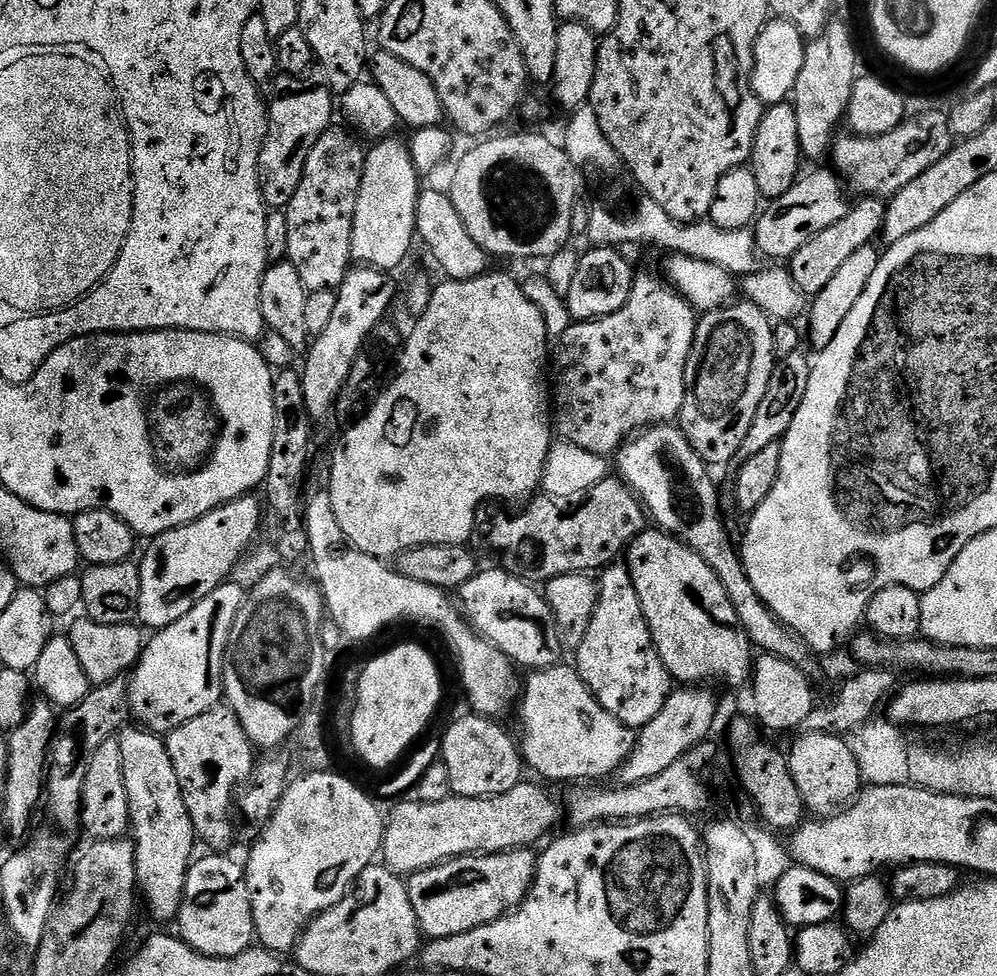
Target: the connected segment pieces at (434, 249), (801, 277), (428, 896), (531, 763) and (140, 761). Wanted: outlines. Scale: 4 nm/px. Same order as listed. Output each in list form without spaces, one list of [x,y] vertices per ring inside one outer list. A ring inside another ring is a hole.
[[[425,187],[416,203],[416,235],[419,243],[428,247],[436,264],[450,280],[473,280],[483,276],[490,268],[490,257],[466,230],[466,222],[462,222],[462,214],[454,206],[451,195],[447,191],[439,192],[436,188]]]
[[[866,196],[856,201],[849,207],[846,218],[842,222],[834,222],[834,226],[826,226],[822,234],[810,238],[798,254],[794,254],[790,261],[790,271],[798,290],[802,290],[805,297],[817,296],[834,278],[834,274],[857,250],[862,250],[862,246],[873,243],[881,235],[884,229],[884,219],[886,218],[887,203],[883,199],[875,196]]]
[[[516,848],[513,852],[455,856],[443,864],[411,873],[406,883],[421,933],[428,940],[450,938],[507,916],[528,897],[536,876],[537,859],[535,851]]]
[[[559,662],[552,668],[529,671],[523,681],[518,701],[520,754],[525,765],[541,776],[541,781],[600,782],[611,772],[619,773],[638,743],[638,736],[596,701],[575,667],[567,668],[565,664]]]
[[[128,726],[119,733],[118,739],[122,750],[122,774],[126,782],[130,836],[136,845],[136,887],[143,903],[144,900],[148,903],[154,919],[175,921],[180,915],[188,865],[194,859],[192,851],[198,845],[194,822],[186,810],[182,786],[178,786],[178,774],[174,774],[174,762],[170,762],[165,737],[143,726]]]

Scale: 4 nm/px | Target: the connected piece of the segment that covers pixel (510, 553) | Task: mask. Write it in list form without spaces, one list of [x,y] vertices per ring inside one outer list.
[[[609,474],[602,482],[598,482],[598,486],[591,488],[583,499],[571,506],[565,506],[551,496],[543,494],[537,496],[537,500],[529,499],[527,501],[529,504],[517,516],[511,516],[504,508],[495,508],[497,505],[492,502],[481,504],[480,509],[476,512],[475,543],[478,542],[482,547],[504,556],[503,567],[525,581],[547,582],[562,574],[574,574],[575,572],[592,574],[597,570],[615,565],[619,561],[616,559],[619,556],[621,559],[625,555],[632,539],[646,528],[644,505],[616,474]]]

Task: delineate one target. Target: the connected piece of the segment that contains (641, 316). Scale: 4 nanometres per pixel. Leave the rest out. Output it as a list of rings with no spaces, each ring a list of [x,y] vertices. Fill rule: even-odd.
[[[637,275],[632,282],[630,298],[626,298],[626,306],[622,306],[622,310],[614,310],[614,314],[601,320],[572,322],[566,332],[555,341],[550,352],[550,396],[554,401],[554,428],[561,441],[608,458],[620,451],[625,440],[637,435],[641,430],[651,428],[654,424],[667,424],[679,417],[686,390],[686,362],[690,358],[694,342],[698,312],[671,284],[660,280],[654,276]]]

